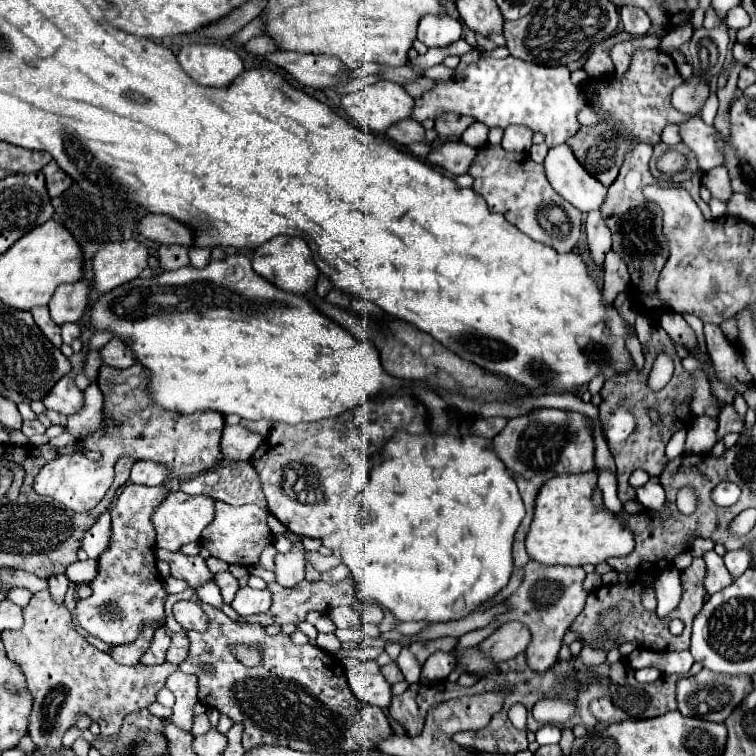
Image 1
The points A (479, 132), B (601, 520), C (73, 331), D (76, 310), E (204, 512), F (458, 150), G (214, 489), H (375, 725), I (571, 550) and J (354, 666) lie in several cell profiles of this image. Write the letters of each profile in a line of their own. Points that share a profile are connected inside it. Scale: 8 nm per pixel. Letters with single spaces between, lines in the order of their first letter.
A
B I
C
D
E
F
G
H
J

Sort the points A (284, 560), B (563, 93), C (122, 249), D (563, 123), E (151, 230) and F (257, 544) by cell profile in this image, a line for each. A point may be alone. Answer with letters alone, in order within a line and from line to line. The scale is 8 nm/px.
A
B D
C
E
F

